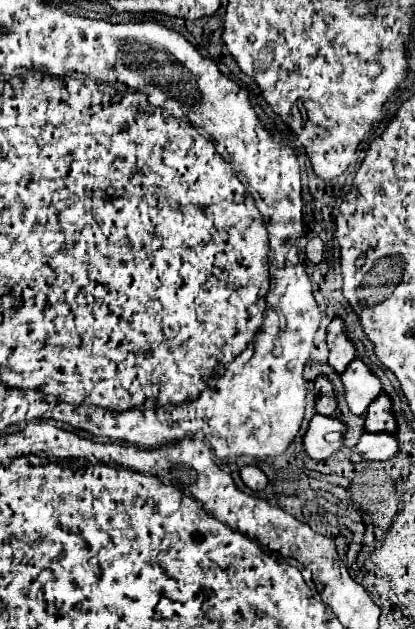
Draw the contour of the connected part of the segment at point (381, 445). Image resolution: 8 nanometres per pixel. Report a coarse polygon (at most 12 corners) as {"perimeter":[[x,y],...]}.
{"perimeter":[[364,433],[352,463],[386,461],[398,453],[396,435]]}

